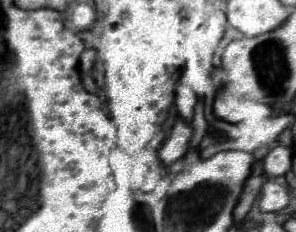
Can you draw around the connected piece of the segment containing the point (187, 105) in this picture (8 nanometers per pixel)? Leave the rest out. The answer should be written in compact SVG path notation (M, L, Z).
M179 85L177 89L177 99L175 99L175 105L179 109L179 115L183 117L183 121L191 123L193 119L193 109L195 109L195 103L197 103L197 95L187 87L187 85Z

